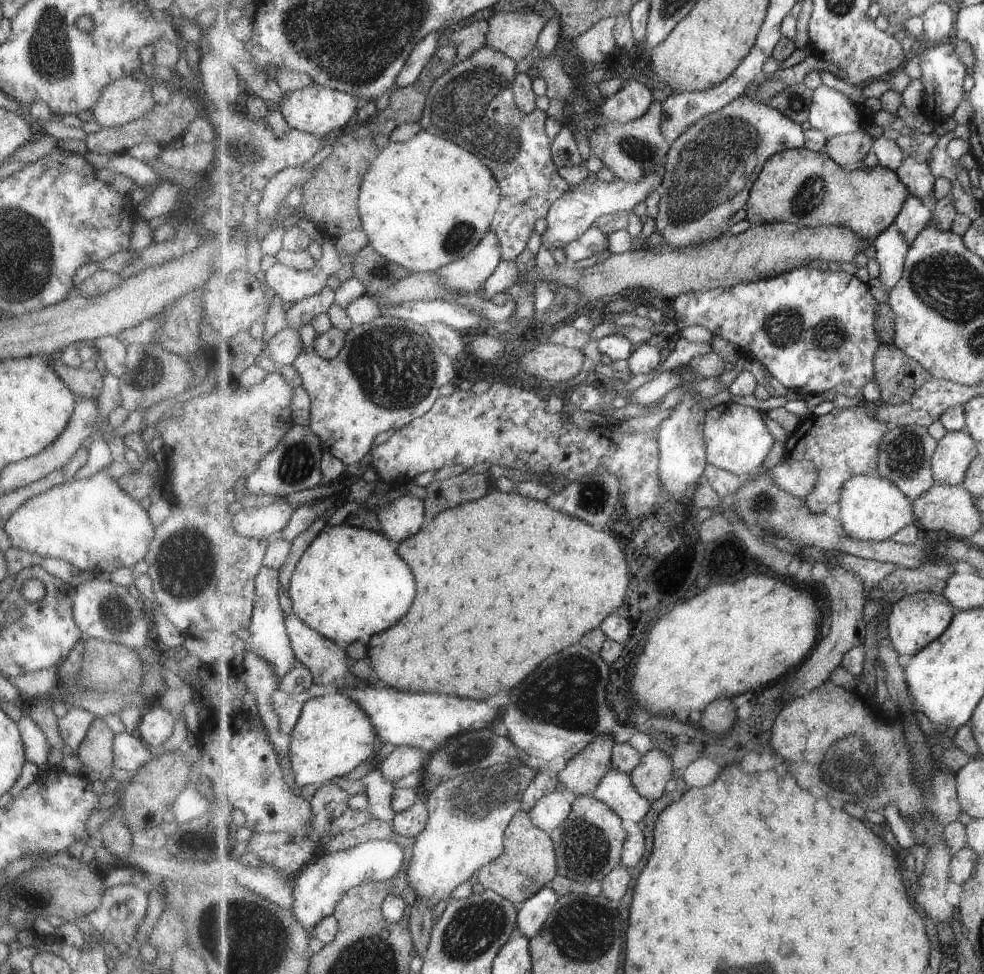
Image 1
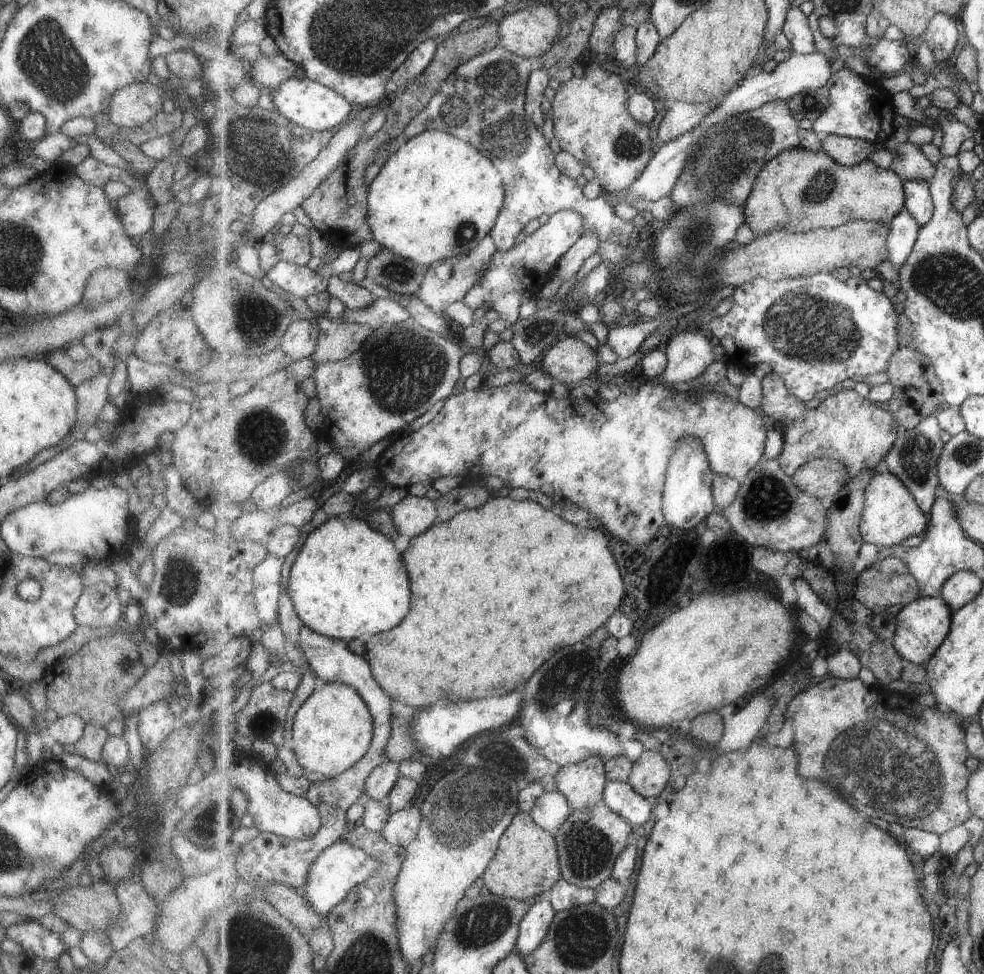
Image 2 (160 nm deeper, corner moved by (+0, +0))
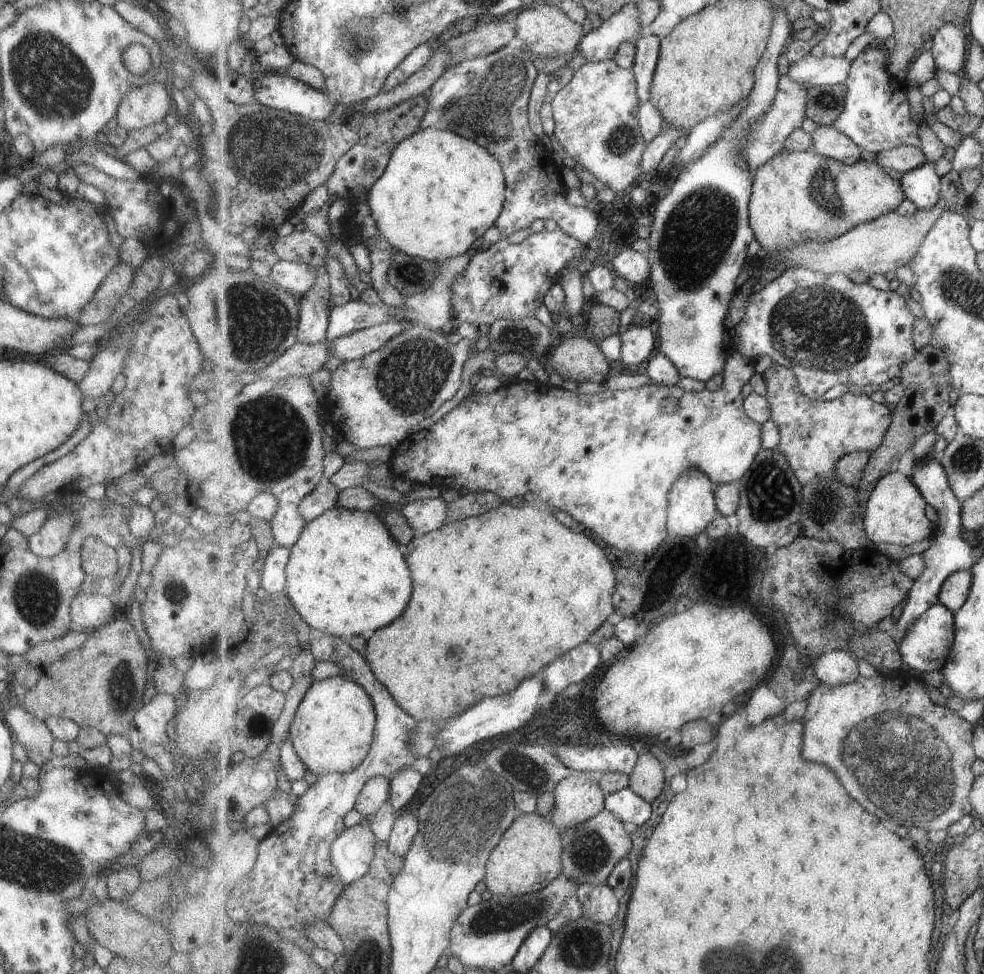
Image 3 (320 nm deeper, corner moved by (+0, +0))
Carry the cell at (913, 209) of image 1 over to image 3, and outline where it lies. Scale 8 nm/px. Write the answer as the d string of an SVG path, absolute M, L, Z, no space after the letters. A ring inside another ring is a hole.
M927 161L923 166L918 166L902 175L900 182L906 198L910 198L915 204L918 204L919 209L929 210L939 202L940 193L942 192L942 177L936 164Z

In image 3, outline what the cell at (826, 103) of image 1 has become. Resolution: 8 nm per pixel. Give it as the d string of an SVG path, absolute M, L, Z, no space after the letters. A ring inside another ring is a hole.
M875 43L865 48L852 62L849 78L843 84L848 90L844 111L833 126L871 154L878 155L903 145L922 150L920 122L916 123L911 118L913 108L907 96L908 86L890 73L887 54L890 55L881 43Z

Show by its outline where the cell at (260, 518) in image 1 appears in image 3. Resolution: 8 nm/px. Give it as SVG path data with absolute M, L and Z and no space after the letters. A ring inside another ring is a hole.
M323 481L322 484L303 499L299 505L300 513L307 522L311 522L325 514L328 510L339 506L340 490L328 481Z

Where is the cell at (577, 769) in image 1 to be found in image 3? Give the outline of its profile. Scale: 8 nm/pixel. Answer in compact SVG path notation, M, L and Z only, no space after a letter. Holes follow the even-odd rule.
M575 771L575 776L563 779L554 792L555 805L548 816L551 822L559 824L562 833L571 827L585 824L590 818L606 809L606 793L599 782L591 780L589 771Z

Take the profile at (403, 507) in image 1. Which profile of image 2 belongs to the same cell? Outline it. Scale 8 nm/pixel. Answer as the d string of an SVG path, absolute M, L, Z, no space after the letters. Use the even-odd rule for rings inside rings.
M409 495L394 506L391 512L400 534L405 534L411 539L426 533L439 522L436 501L427 497Z

